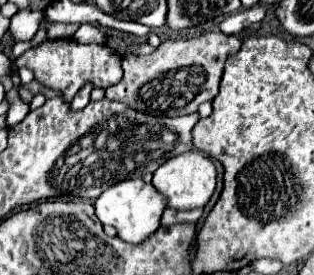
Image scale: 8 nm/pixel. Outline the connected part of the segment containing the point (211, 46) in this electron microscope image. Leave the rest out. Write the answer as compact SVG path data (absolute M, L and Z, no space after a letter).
M208 31L194 39L164 41L150 55L124 55L124 77L116 85L110 85L106 89L106 99L122 101L132 109L148 115L180 117L196 113L200 103L212 101L218 95L224 63L240 49L240 45L240 39L234 35Z

